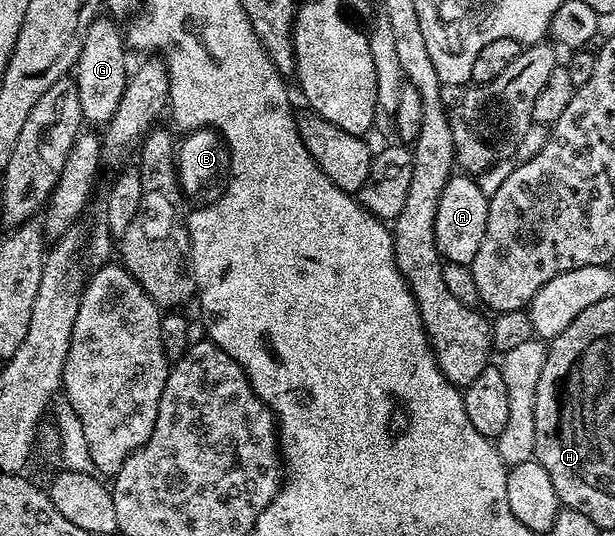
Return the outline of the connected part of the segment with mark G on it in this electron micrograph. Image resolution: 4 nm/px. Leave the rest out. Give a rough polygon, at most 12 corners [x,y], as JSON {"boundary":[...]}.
{"boundary":[[111,17],[86,32],[74,77],[82,116],[107,127],[130,73]]}

